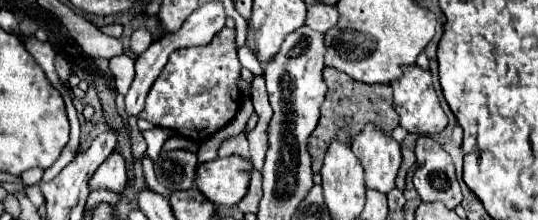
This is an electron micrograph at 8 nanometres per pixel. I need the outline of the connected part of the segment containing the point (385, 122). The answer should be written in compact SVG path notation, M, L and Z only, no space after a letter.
M327 67L325 73L325 83L329 87L327 99L321 107L321 119L317 129L311 135L309 141L309 149L311 149L311 157L313 157L313 173L319 173L325 151L329 147L331 141L341 141L351 145L353 139L365 129L365 125L373 123L375 127L379 127L385 135L391 135L395 131L395 127L399 125L399 115L393 109L393 91L391 85L367 85L367 83L359 83L353 81L349 75L345 75L343 71L337 71L335 67Z

